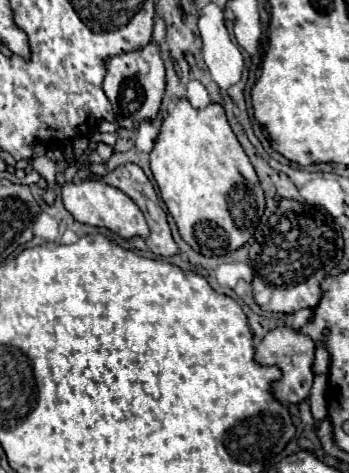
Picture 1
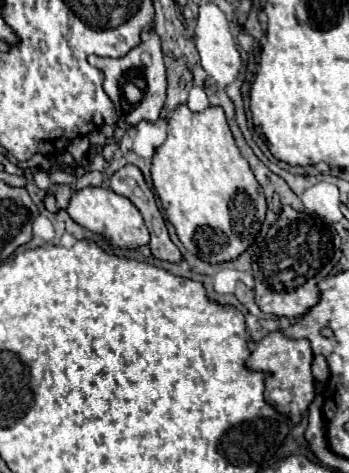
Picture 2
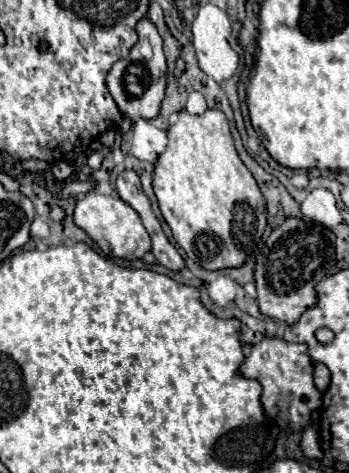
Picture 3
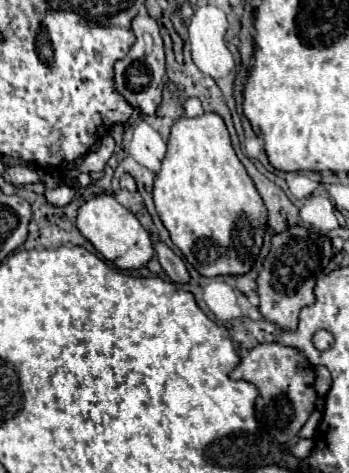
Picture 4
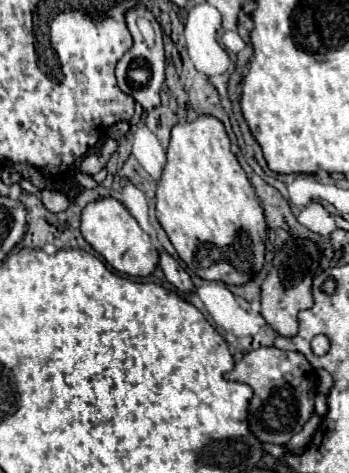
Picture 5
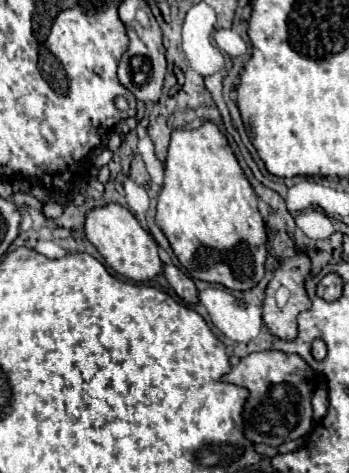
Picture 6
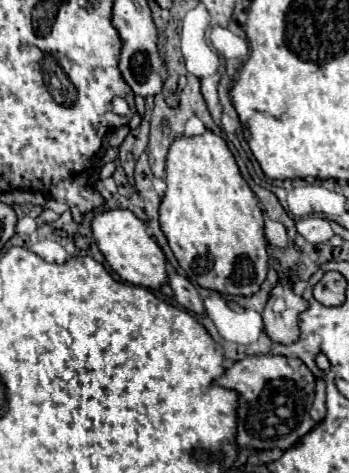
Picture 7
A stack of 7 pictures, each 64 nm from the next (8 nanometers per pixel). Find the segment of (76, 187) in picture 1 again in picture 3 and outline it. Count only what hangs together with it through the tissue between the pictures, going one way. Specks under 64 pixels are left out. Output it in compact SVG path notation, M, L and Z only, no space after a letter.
M92 190L88 196L84 196L82 200L76 202L74 222L98 244L98 248L106 256L122 258L122 260L138 260L146 252L150 252L150 236L144 230L140 216L136 214L136 210L132 206L124 204L124 200L120 200L120 198L98 194Z

